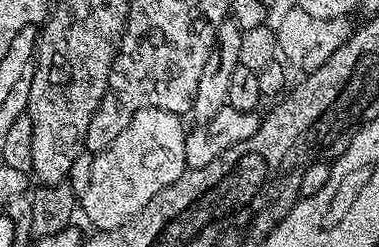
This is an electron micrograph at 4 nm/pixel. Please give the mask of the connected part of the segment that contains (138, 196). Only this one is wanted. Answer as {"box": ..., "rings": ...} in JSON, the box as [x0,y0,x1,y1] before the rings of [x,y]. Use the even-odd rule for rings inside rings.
{"box":[78,109,186,231],"rings":[[[143,109],[130,119],[130,123],[102,152],[95,154],[90,185],[78,205],[82,217],[89,221],[96,231],[122,227],[150,199],[154,199],[166,188],[173,185],[186,171],[186,128],[179,116],[161,109]]]}

